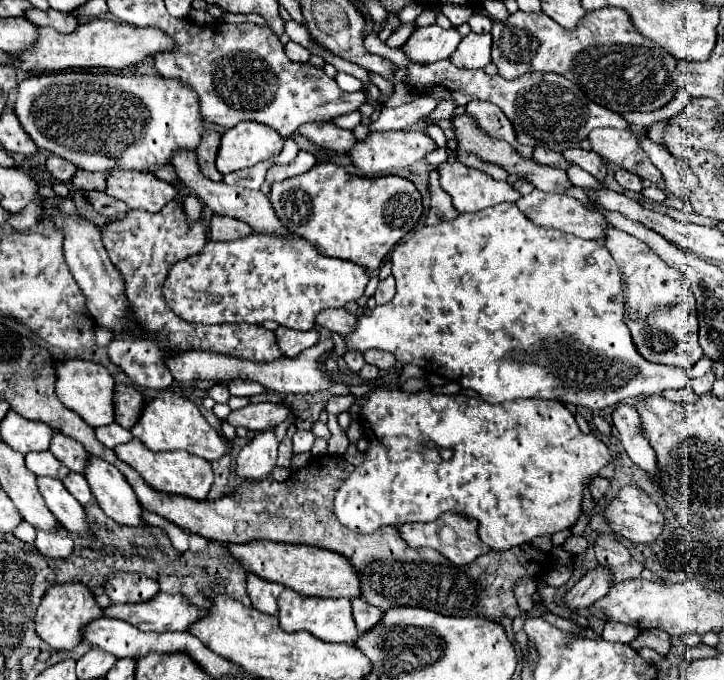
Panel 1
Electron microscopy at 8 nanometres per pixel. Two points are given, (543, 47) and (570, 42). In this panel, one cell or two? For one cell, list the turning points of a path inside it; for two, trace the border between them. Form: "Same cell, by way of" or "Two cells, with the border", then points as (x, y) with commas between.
Same cell, by way of (547, 44)

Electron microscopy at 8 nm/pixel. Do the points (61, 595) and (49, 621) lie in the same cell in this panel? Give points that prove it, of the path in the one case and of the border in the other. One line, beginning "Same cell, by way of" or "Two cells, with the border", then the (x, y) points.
Same cell, by way of (54, 608)

